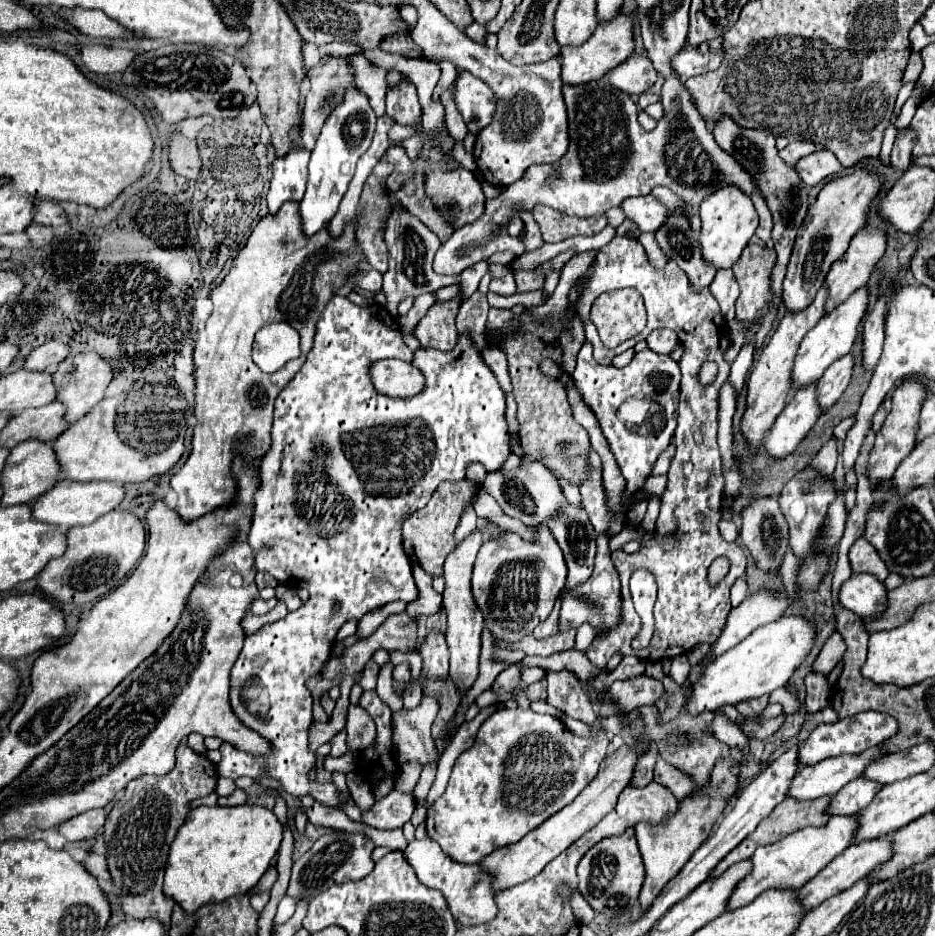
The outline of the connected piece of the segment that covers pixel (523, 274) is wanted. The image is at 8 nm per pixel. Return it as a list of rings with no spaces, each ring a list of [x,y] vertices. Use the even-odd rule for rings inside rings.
[[[521,270],[521,272],[515,272],[515,280],[517,280],[517,292],[529,292],[529,290],[539,290],[545,282],[543,276],[539,276],[535,270],[527,272],[527,270]]]

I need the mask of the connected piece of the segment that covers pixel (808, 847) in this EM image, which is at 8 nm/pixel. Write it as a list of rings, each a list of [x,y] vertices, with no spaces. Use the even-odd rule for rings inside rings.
[[[831,816],[829,822],[821,828],[807,826],[805,830],[797,830],[775,844],[757,848],[753,854],[753,870],[741,882],[737,882],[737,888],[729,896],[727,912],[737,910],[745,904],[751,904],[767,888],[779,888],[779,890],[801,888],[805,882],[809,882],[817,872],[821,872],[837,854],[841,854],[853,842],[855,828],[857,828],[857,818]]]

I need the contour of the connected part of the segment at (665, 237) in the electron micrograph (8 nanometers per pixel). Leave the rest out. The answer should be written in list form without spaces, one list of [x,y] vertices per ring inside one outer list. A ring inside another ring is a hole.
[[[673,214],[669,222],[655,232],[655,238],[665,256],[673,258],[673,262],[677,262],[677,266],[687,274],[693,290],[703,290],[713,282],[713,266],[703,262],[697,236],[689,228],[685,216]]]

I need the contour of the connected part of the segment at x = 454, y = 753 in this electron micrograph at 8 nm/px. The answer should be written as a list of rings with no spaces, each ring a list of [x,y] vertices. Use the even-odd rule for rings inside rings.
[[[489,706],[489,708],[481,710],[481,712],[477,714],[477,718],[473,718],[471,722],[463,722],[463,724],[461,724],[461,728],[457,730],[457,734],[453,736],[451,744],[447,746],[447,750],[443,752],[443,756],[441,756],[441,760],[439,760],[437,778],[435,778],[435,782],[433,782],[431,790],[429,790],[427,806],[425,806],[425,808],[429,808],[429,806],[431,806],[431,804],[433,804],[433,802],[435,802],[435,800],[445,792],[445,788],[447,788],[447,780],[449,780],[449,774],[451,774],[451,768],[453,768],[455,760],[459,758],[459,754],[461,754],[461,752],[465,752],[467,748],[471,748],[471,746],[473,746],[479,726],[481,726],[481,724],[483,724],[483,720],[485,720],[485,718],[489,718],[495,710],[497,710],[497,706]]]

